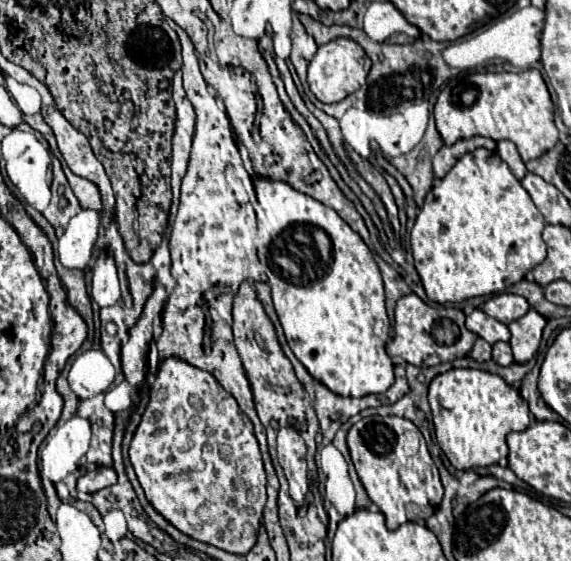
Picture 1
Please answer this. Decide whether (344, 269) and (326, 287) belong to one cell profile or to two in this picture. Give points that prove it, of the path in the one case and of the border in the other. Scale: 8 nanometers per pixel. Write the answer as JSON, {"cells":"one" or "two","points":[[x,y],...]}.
{"cells":"one","points":[[333,276]]}

